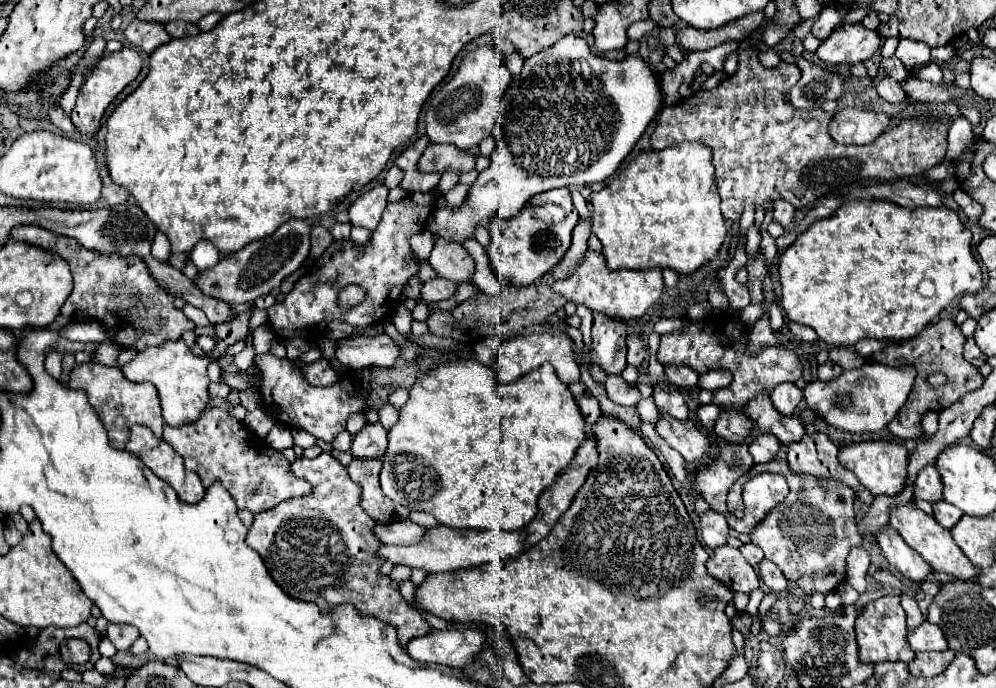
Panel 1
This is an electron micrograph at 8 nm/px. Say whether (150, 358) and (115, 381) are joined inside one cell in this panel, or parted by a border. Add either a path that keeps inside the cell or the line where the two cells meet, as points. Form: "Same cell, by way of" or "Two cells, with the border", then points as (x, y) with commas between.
Two cells, with the border (121, 369), (124, 377), (127, 377), (130, 381), (134, 383), (148, 382), (158, 390), (165, 425)

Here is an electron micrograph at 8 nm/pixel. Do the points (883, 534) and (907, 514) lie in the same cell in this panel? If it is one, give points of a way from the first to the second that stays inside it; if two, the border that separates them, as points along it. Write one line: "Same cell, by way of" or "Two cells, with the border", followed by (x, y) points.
Two cells, with the border (889, 524), (900, 533), (902, 539), (914, 551), (920, 554), (924, 561), (930, 564), (933, 573)

